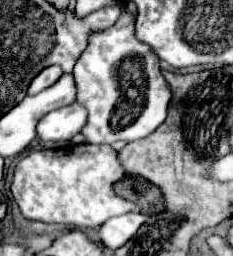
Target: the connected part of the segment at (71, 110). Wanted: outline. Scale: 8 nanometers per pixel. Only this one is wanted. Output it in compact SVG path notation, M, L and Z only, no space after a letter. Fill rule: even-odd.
M74 101L66 107L60 107L56 111L50 111L40 123L38 123L38 139L42 143L46 141L70 141L76 133L82 131L86 125L86 109Z

